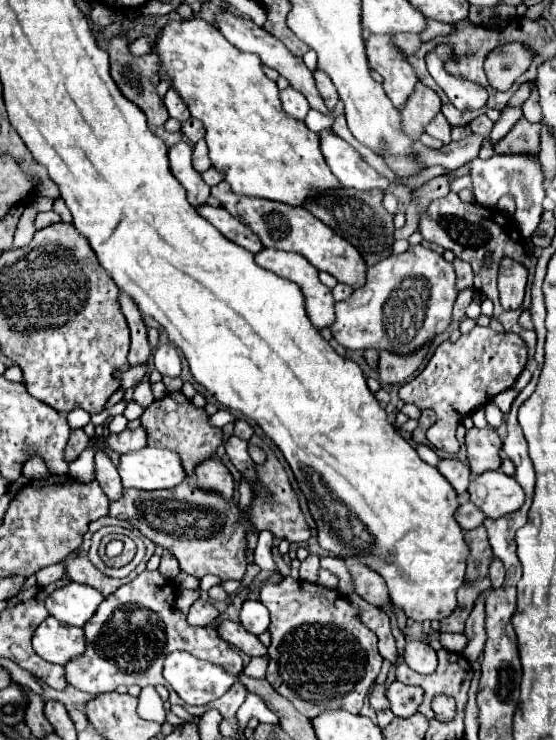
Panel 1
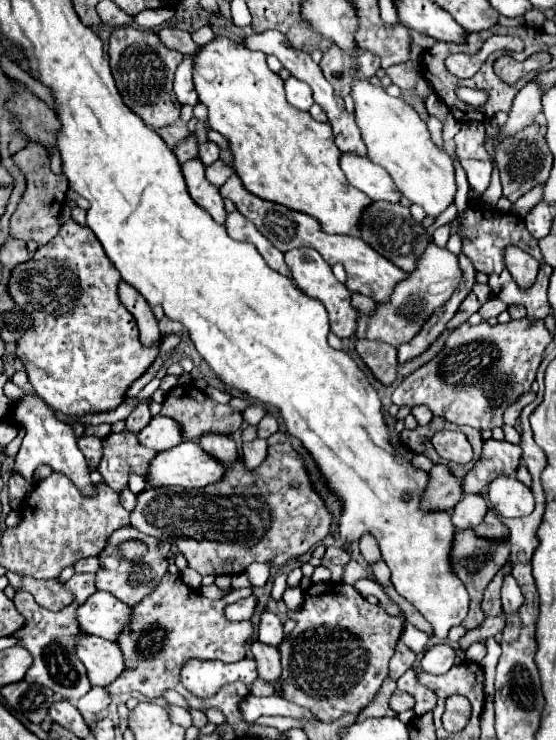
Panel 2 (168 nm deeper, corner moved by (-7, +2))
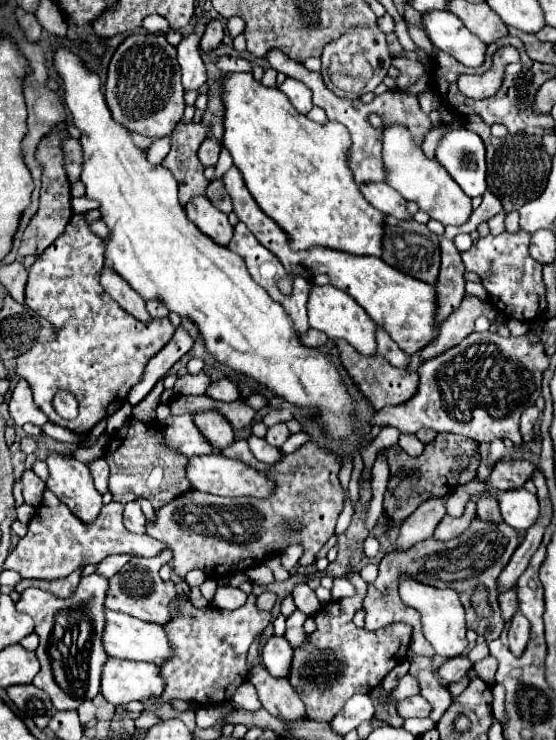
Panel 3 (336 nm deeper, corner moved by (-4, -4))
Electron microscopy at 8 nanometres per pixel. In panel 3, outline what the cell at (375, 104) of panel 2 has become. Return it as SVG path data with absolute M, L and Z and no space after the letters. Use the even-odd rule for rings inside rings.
M371 115L369 123L381 129L381 159L385 167L385 183L399 191L403 199L415 201L419 209L429 213L429 217L440 221L444 226L460 226L465 223L473 211L471 199L461 191L461 187L457 187L457 183L451 179L451 175L445 171L445 167L441 167L437 159L429 159L423 153L421 145L413 139L411 131L401 123L385 125L379 115Z

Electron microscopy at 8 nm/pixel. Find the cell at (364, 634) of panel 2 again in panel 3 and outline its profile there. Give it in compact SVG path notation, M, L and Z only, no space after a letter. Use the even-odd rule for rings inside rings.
M349 597L335 603L337 613L331 605L333 603L327 603L319 613L315 613L313 619L317 623L317 631L313 631L301 647L293 649L289 669L289 683L305 703L307 717L325 723L343 709L349 697L355 693L369 693L399 661L405 661L411 641L411 627L405 623L393 623L377 631L359 629L351 621Z

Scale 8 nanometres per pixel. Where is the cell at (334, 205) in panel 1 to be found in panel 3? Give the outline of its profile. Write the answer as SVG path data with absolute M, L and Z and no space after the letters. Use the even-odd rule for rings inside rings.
M387 215L385 223L383 223L383 255L381 255L381 259L405 275L411 275L425 283L435 283L437 275L439 275L439 239L441 237L435 233L431 233L431 239L429 239L427 225L421 225L413 219L399 221L399 219Z

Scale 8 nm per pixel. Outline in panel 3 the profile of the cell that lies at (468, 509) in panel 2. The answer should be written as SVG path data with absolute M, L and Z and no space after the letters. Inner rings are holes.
M476 498L471 499L465 507L465 513L461 517L451 517L451 515L445 515L441 519L441 523L437 525L435 529L435 537L441 539L441 541L447 541L447 539L455 539L457 535L461 535L469 523L473 521L473 517L476 515Z

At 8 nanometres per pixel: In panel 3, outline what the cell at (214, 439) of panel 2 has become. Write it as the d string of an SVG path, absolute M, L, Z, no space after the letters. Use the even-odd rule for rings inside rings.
M209 411L205 415L195 415L193 421L215 451L223 451L225 447L229 447L229 443L233 443L233 429L215 411Z

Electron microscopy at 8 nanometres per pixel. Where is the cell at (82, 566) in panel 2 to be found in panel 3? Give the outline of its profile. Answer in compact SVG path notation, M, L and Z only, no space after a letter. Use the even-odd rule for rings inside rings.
M113 555L113 557L105 557L101 563L97 563L95 573L97 573L97 575L103 575L103 577L115 575L129 559L131 559L129 555Z

